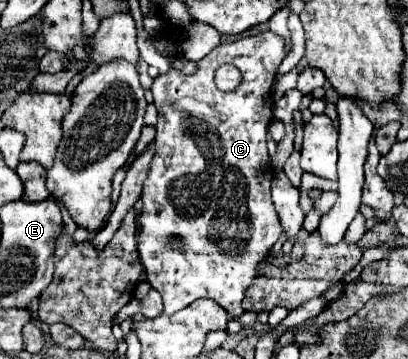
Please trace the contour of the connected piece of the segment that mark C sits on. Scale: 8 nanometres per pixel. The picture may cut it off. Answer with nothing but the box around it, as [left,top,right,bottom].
[138,31,284,317]

